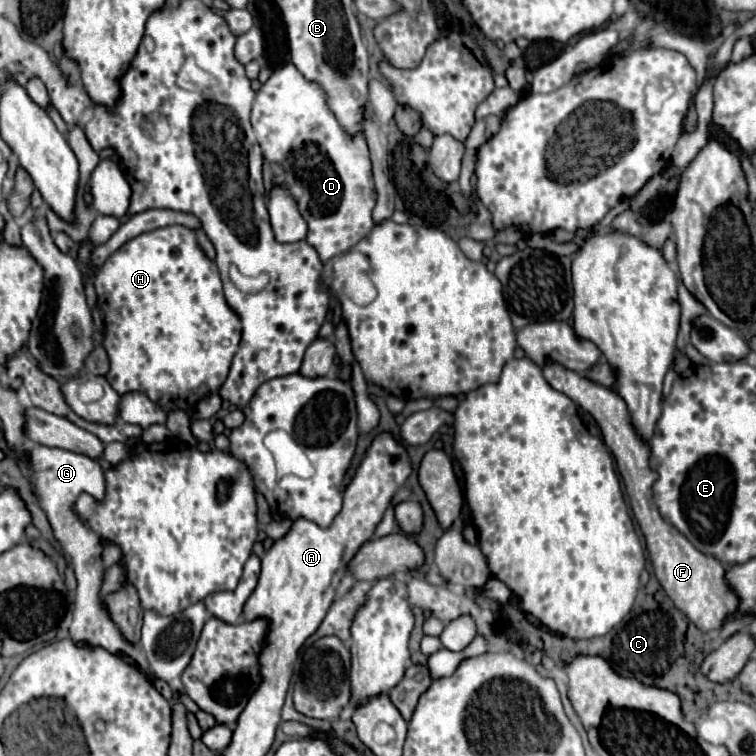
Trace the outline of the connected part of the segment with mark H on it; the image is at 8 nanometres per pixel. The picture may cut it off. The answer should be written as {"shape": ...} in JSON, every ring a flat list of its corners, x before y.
{"shape":[[170,225,142,233,112,253,94,277,96,295,104,311,104,349,110,357,108,383,120,393,144,393,166,411,196,411,196,403,224,383,236,355,242,323,222,293,218,267,202,251,196,233,184,225]]}

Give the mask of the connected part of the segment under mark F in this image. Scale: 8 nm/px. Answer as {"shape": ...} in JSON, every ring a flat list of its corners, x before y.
{"shape":[[548,359,544,363,542,371,544,371,544,379,548,381,548,385,552,389,568,395,574,403,578,403,584,411,588,411,596,419,596,423,600,425,602,435,604,435,604,443,614,453,618,471,624,479,634,517,644,533,648,553,650,553,650,559,654,565,654,573,656,573,662,589,666,591,666,595,674,601,674,605,680,611,686,613,686,617,698,629,710,631,710,629,722,627,724,617,730,613,736,613,738,599,730,591,730,587,726,587,726,583,724,583,724,567,712,555,698,551,672,523,668,523,660,515,658,507,654,505,652,485,656,479,656,471,650,469,650,445,648,445,648,441,644,441,638,435,636,427,632,425,632,419,630,419,630,413,628,413,624,399,614,389,598,385,592,379,588,379,586,375,570,371,556,361]]}

